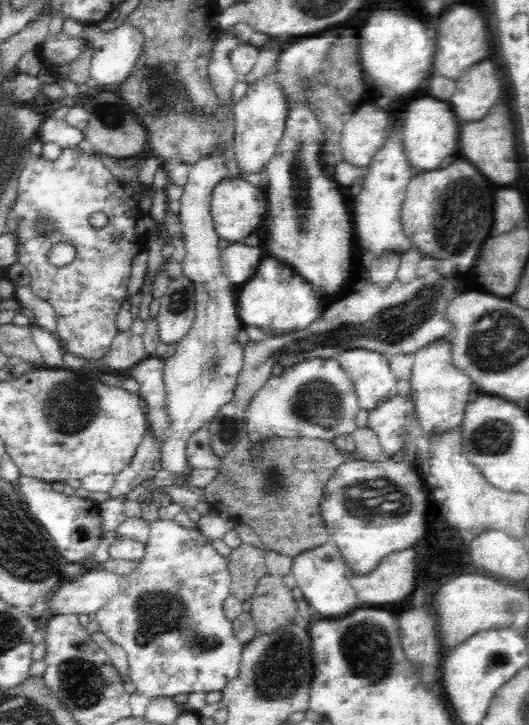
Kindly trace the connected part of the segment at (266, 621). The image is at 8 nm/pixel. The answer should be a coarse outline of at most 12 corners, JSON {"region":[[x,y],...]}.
{"region":[[264,574],[248,601],[258,632],[294,621],[292,589]]}

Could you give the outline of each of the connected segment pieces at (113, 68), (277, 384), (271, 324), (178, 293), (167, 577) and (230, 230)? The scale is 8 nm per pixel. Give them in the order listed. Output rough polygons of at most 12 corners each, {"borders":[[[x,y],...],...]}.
{"borders":[[[126,20],[110,31],[81,28],[89,74],[102,89],[130,74],[144,33]],[[334,358],[272,376],[245,410],[267,436],[351,434],[359,411]],[[266,258],[236,292],[238,318],[272,336],[322,316],[312,286]],[[172,277],[156,317],[162,342],[180,342],[196,317],[196,289]],[[149,522],[94,620],[150,699],[224,688],[242,643],[225,556]],[[240,177],[214,187],[218,236],[248,238],[263,221],[265,188]]]}

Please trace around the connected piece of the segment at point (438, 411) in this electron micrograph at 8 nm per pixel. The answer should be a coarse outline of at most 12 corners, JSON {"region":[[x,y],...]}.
{"region":[[450,343],[414,354],[411,408],[426,438],[462,424],[472,380]]}

